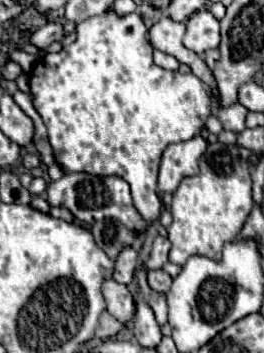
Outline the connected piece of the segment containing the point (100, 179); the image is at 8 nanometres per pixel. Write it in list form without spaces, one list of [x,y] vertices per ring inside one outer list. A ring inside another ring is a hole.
[[[75,172],[75,174],[63,174],[59,180],[49,182],[47,186],[47,202],[51,206],[63,206],[67,208],[79,222],[95,224],[97,220],[111,218],[123,222],[133,232],[145,232],[149,224],[141,218],[137,208],[133,206],[129,184],[119,176],[93,176],[87,172]]]

